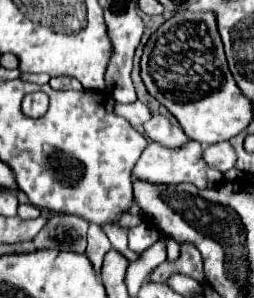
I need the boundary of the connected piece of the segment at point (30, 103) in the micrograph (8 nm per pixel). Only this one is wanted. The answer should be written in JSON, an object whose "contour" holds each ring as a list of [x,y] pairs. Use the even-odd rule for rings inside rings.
{"contour":[[[33,92],[33,94],[27,94],[21,102],[21,112],[29,118],[41,118],[45,112],[47,112],[47,106],[49,106],[49,98],[47,94],[43,92]]]}

